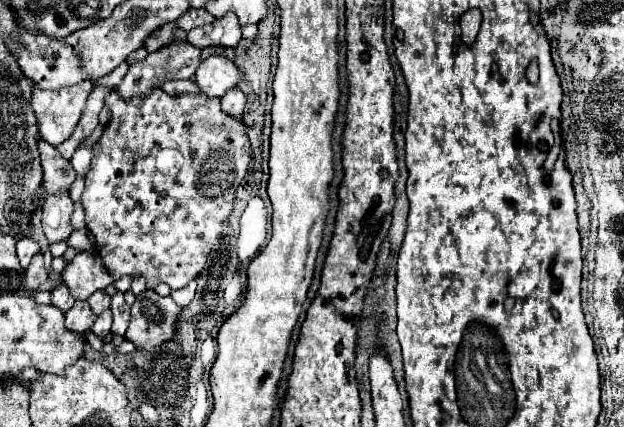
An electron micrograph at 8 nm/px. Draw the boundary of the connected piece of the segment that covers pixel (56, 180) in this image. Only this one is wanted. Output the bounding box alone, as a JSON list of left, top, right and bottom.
[37,139,75,193]

